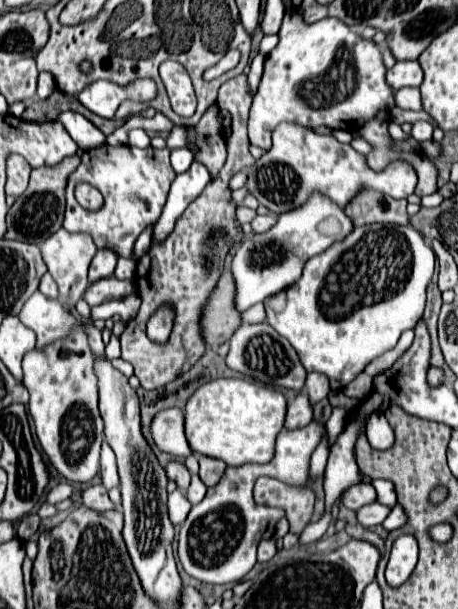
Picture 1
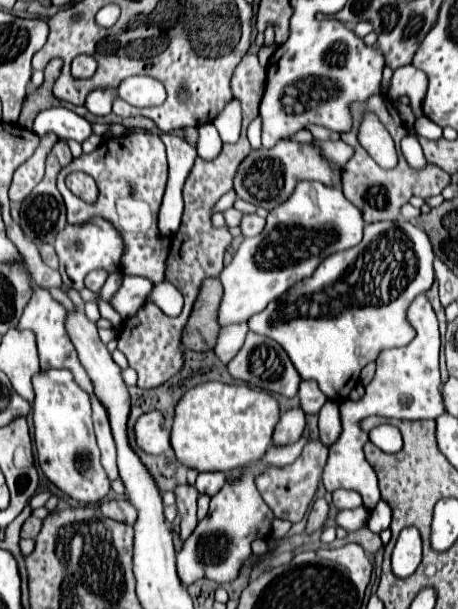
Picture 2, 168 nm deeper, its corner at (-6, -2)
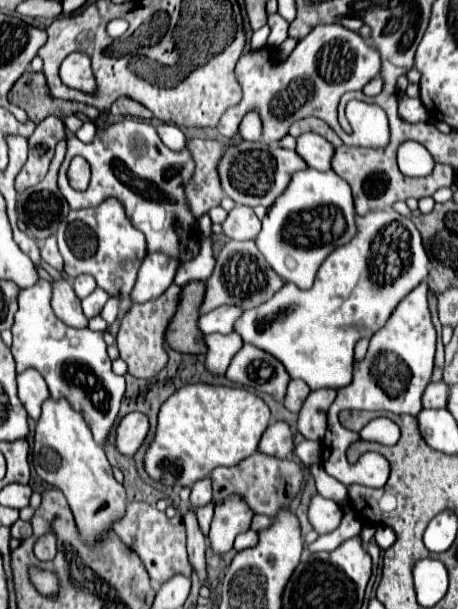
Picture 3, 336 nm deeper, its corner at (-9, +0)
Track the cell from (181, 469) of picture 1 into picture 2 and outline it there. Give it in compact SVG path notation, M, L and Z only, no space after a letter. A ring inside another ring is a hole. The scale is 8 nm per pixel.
M180 485L176 487L176 507L178 507L178 515L180 515L180 539L186 541L192 531L198 525L198 517L196 517L196 499L198 493L194 487L190 485Z

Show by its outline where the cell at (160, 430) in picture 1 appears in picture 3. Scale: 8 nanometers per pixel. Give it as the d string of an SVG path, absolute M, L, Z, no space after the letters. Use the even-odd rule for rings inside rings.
M129 413L121 419L117 427L117 449L123 455L133 457L145 443L149 433L149 417L143 413Z

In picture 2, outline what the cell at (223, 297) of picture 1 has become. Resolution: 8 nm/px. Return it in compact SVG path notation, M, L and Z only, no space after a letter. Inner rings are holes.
M204 279L200 293L196 297L196 303L192 307L192 313L188 317L188 323L182 333L182 347L192 351L210 351L216 345L216 333L220 331L220 325L216 325L216 307L220 305L222 297L222 285L218 279Z

